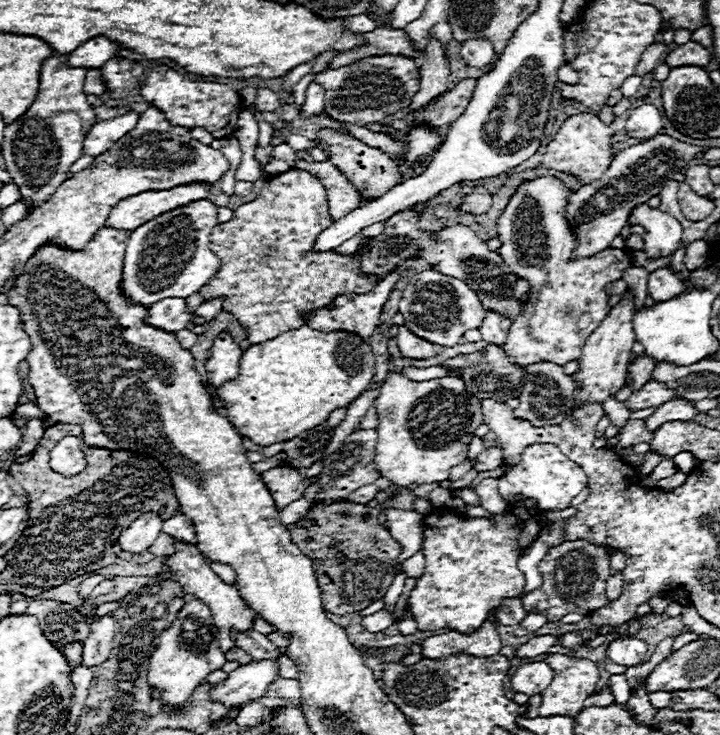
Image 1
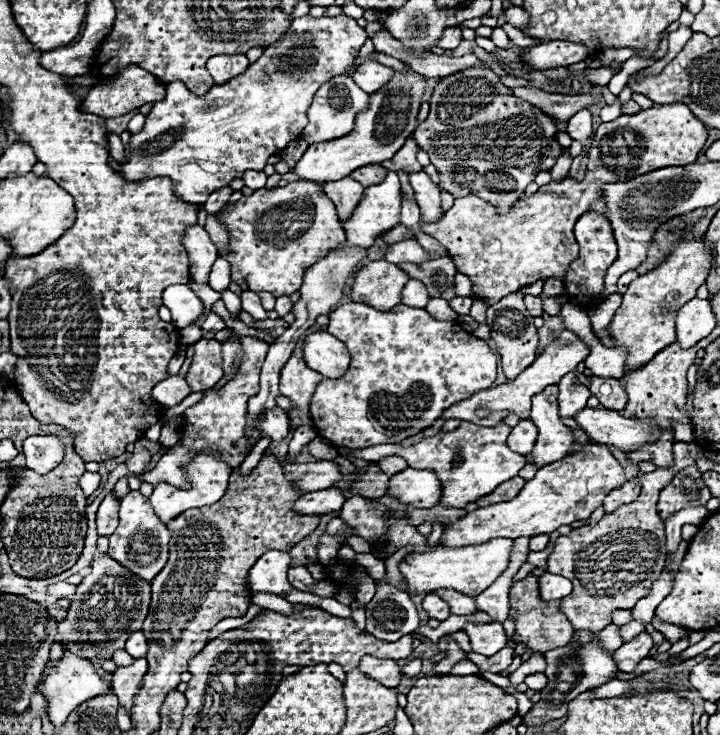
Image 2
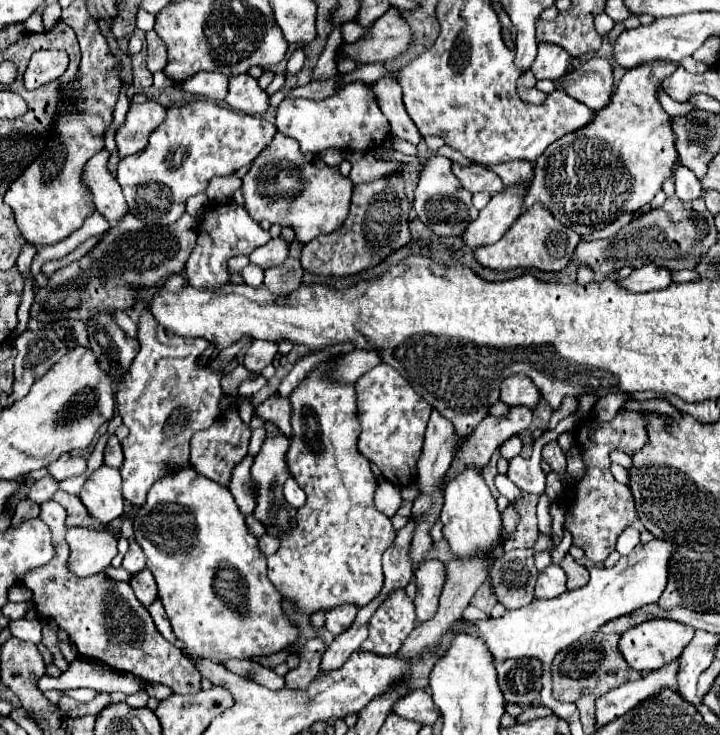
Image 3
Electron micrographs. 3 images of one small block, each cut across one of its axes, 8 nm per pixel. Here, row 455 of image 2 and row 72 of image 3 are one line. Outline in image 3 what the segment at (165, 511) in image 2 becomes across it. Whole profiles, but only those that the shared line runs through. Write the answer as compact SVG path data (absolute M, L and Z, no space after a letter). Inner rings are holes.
M200 72L188 78L182 88L192 96L204 96L208 100L222 102L228 94L228 78L220 72Z

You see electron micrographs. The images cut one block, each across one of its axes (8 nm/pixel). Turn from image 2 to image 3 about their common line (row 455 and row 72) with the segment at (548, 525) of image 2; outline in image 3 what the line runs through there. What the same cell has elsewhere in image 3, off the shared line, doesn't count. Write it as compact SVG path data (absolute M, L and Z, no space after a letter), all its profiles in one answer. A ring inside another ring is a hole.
M592 58L566 74L562 88L566 94L586 104L590 110L602 110L612 96L614 76L612 64L604 58Z

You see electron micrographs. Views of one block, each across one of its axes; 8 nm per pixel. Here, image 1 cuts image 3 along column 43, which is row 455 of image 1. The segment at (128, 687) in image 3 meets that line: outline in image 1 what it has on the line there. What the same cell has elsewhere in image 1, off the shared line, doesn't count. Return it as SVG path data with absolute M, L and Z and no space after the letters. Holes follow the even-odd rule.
M680 452L678 456L674 456L674 466L678 468L678 472L692 472L692 468L694 468L694 458L692 458L692 454L690 452Z

